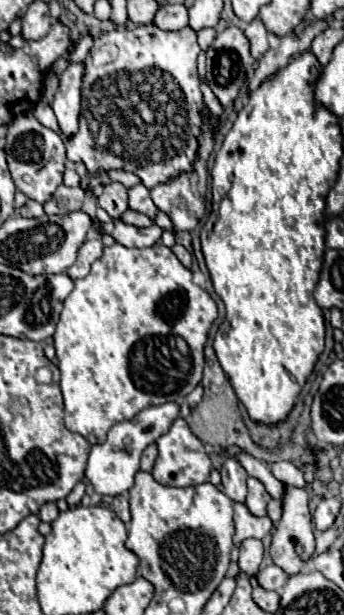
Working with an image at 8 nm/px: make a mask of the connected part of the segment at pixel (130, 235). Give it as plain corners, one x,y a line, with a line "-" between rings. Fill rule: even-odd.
116,220
112,236
122,246
128,246
128,248
148,248
148,246
154,246
160,240
162,230
156,224
152,224
150,228
136,228
136,226
128,226
128,224

